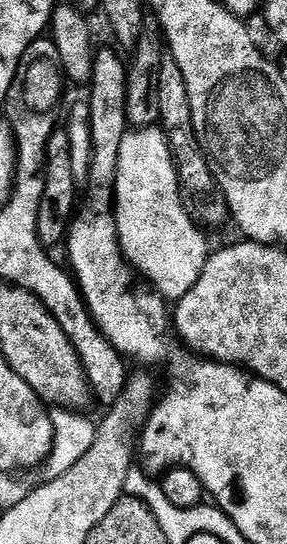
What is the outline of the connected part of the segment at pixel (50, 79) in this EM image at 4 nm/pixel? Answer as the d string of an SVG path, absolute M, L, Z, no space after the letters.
M41 37L34 42L25 53L25 58L30 61L31 59L37 60L29 67L27 64L22 77L24 103L30 110L42 114L29 119L26 125L26 135L17 136L17 150L22 156L17 168L17 178L21 181L40 181L38 185L48 185L47 178L44 176L47 166L46 149L51 135L56 130L56 124L54 124L53 117L46 113L54 110L59 103L64 85L66 86L66 76L53 38Z

